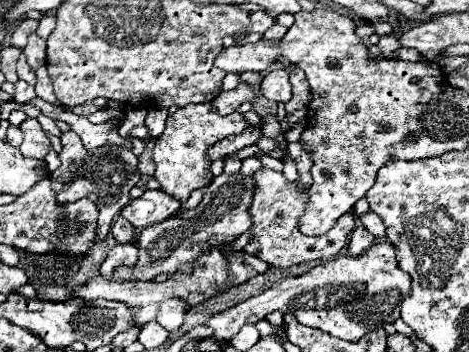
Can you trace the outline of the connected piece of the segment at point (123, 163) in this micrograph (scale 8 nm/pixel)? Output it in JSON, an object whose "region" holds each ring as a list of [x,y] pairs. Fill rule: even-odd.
{"region":[[[63,133],[61,135],[63,151],[59,153],[61,167],[51,173],[55,179],[55,191],[57,199],[61,203],[75,201],[79,197],[89,197],[99,207],[99,221],[97,221],[97,241],[103,241],[109,233],[111,221],[119,211],[129,203],[129,191],[141,181],[141,175],[137,171],[137,155],[127,147],[101,147],[97,151],[85,151],[81,139],[77,133]],[[63,183],[71,183],[67,189],[63,189]]]}

